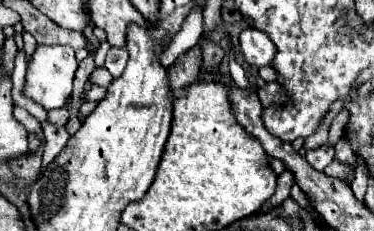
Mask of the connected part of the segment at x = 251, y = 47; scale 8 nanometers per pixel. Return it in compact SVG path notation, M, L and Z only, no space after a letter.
M249 28L249 30L241 32L239 42L241 42L241 50L243 50L243 56L249 66L263 68L263 66L273 64L277 48L267 34L263 34L255 28Z

